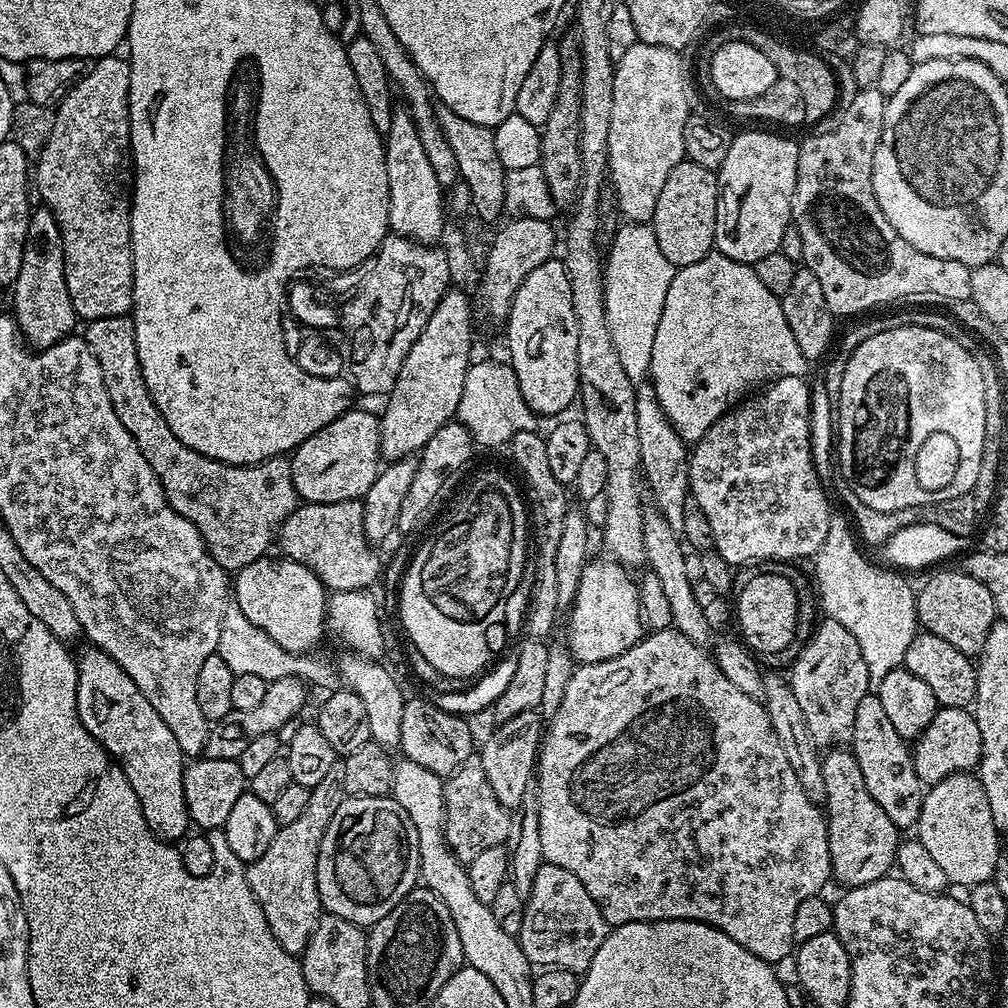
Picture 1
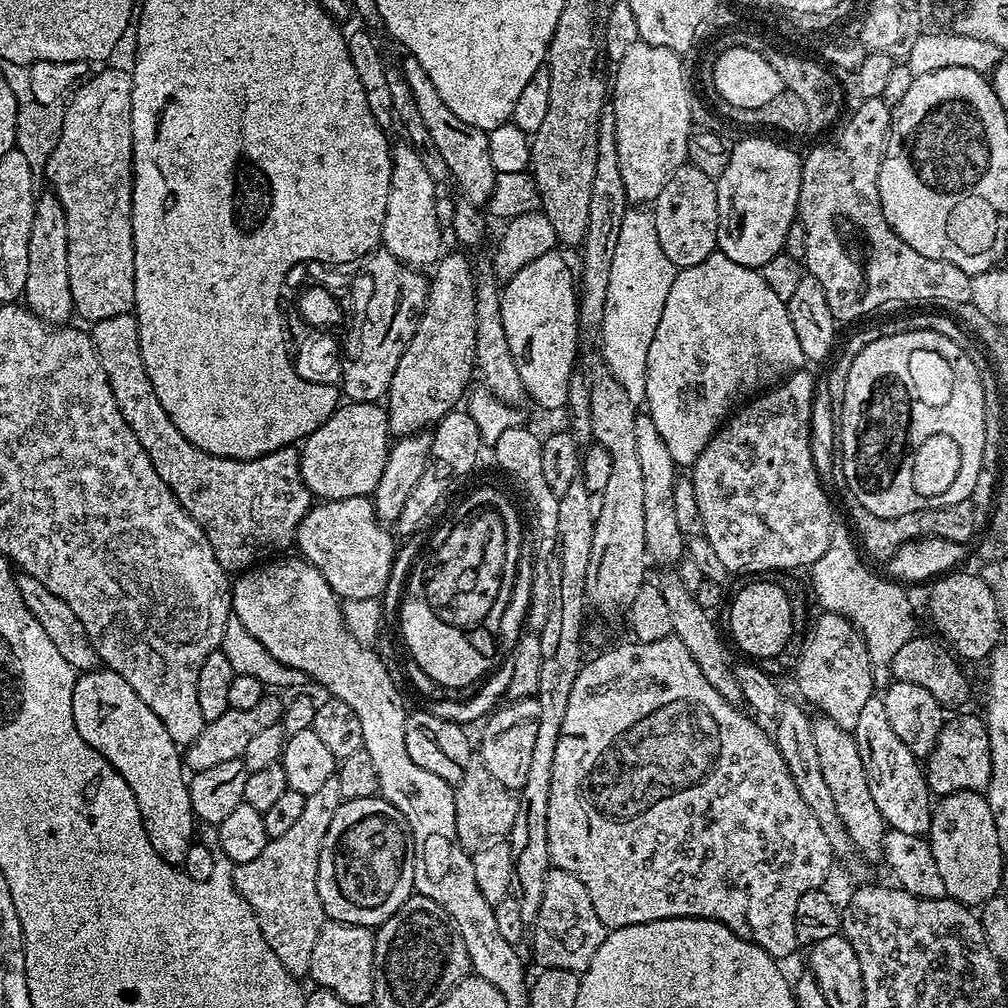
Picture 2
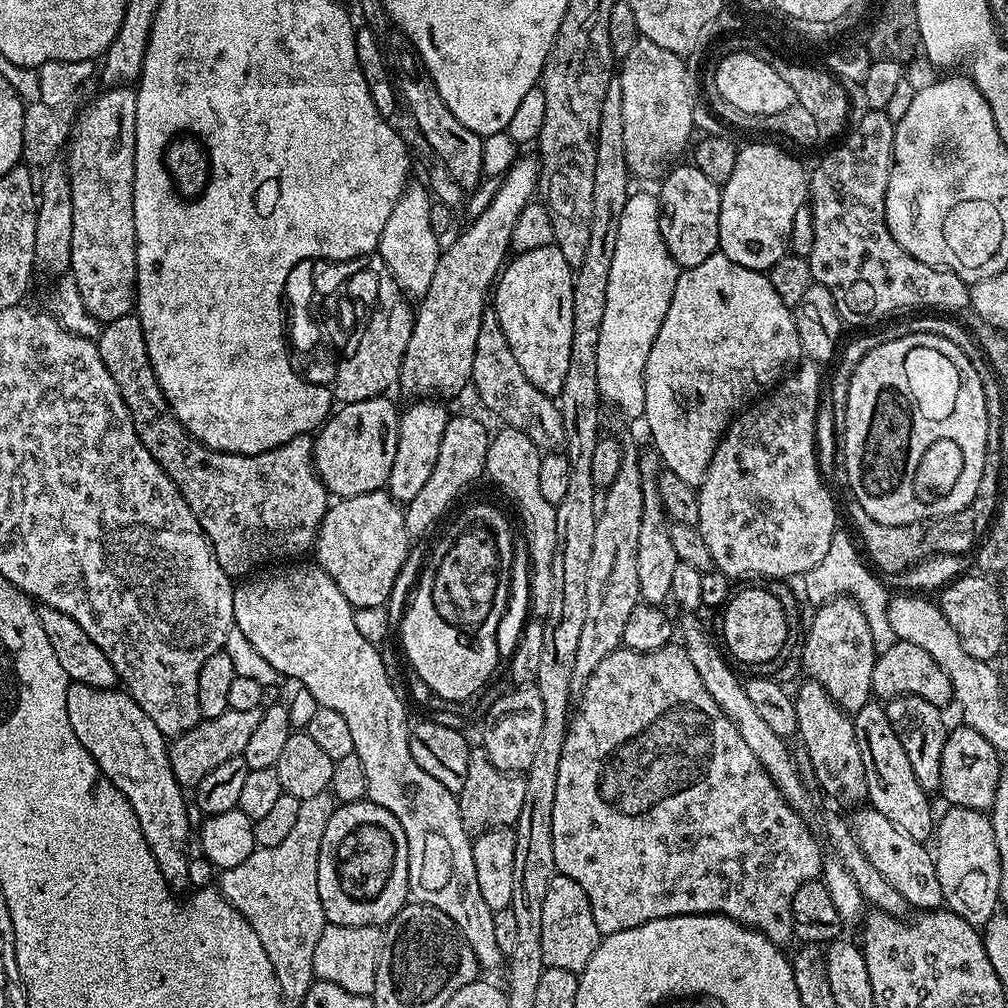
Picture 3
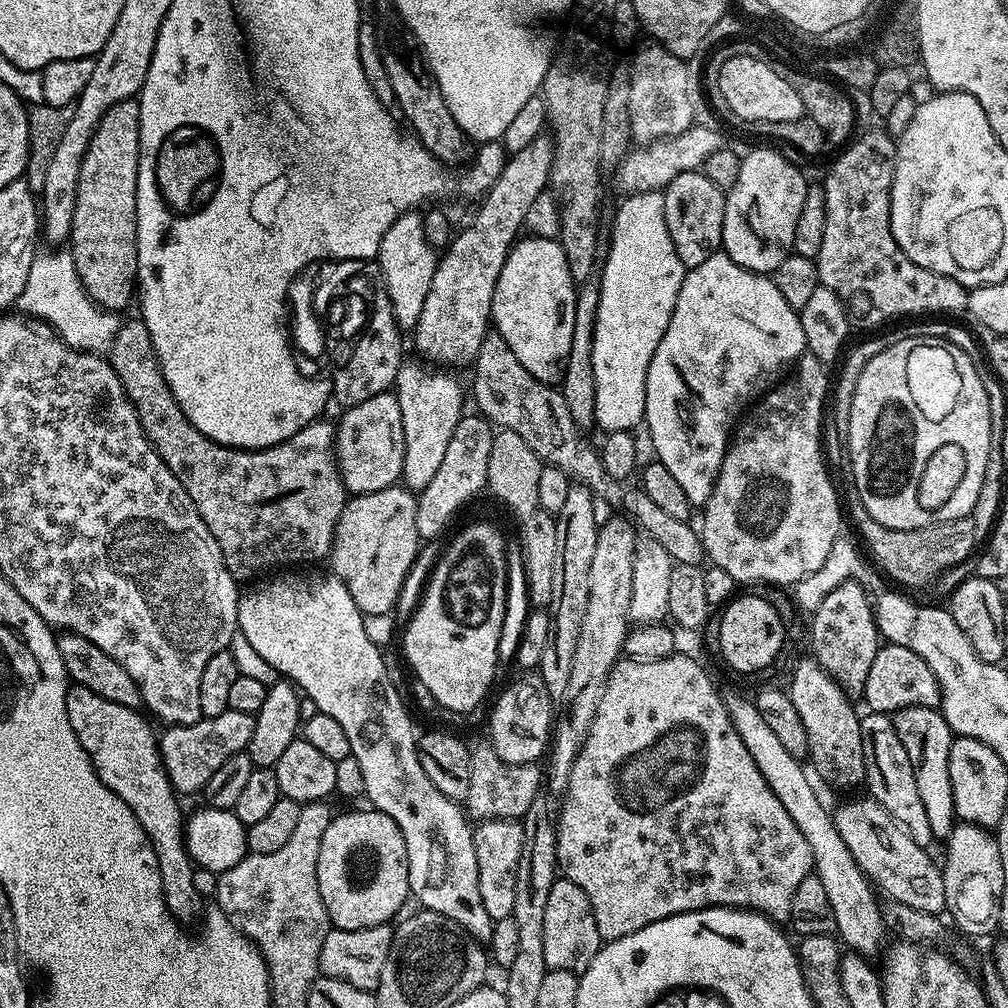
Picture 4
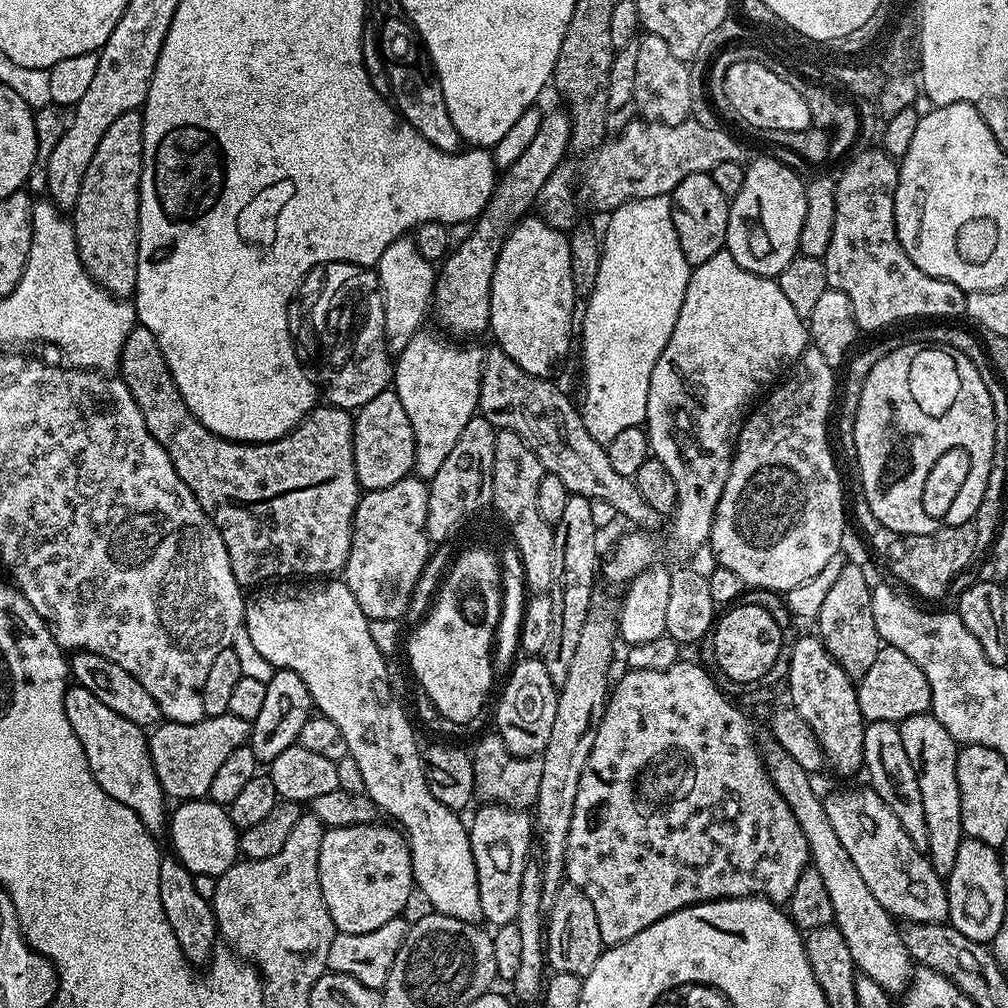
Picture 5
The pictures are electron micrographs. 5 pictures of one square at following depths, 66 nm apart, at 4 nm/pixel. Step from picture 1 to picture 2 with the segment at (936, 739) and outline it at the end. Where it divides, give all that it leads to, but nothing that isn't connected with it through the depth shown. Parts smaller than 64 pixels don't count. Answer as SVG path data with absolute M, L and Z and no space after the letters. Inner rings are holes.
M979 715L960 716L945 723L934 750L926 757L926 775L928 791L936 798L954 792L984 792L987 789L990 782L990 738Z

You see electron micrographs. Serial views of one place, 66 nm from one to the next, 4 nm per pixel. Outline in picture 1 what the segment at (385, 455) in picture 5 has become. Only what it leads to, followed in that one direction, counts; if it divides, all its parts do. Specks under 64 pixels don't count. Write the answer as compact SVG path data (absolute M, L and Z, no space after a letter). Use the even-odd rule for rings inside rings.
M349 410L334 418L318 434L310 434L291 453L294 490L301 501L329 504L360 500L374 486L382 467L380 455L380 421L377 413Z

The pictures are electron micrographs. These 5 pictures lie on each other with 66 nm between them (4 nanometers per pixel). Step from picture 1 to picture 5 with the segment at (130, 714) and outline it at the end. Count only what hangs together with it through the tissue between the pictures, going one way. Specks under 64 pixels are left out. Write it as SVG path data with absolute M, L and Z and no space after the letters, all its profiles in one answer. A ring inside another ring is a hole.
M69 686L66 690L64 709L66 718L70 718L70 726L74 726L74 734L78 734L78 742L82 742L82 750L86 750L98 786L102 786L110 798L118 798L122 806L130 806L130 810L142 818L142 826L146 826L153 836L163 837L170 819L170 808L164 805L166 797L158 782L158 774L154 774L145 729L130 722L130 718L122 718L122 714L110 710L110 706L98 702L90 690L79 686ZM168 854L160 860L158 870L158 898L162 898L162 910L166 914L166 922L170 922L170 930L174 930L174 938L178 938L178 946L182 954L193 966L207 965L214 955L218 944L216 916L212 913L212 905L194 887L194 876L175 855Z

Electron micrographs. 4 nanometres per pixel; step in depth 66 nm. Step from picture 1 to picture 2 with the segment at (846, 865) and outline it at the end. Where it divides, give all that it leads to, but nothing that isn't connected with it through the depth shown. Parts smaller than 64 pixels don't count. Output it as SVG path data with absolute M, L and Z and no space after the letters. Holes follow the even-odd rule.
M817 715L811 723L812 741L818 750L818 767L822 769L826 787L834 797L834 806L838 806L838 818L842 818L846 834L850 834L860 852L879 853L884 846L886 825L882 814L878 814L878 806L874 806L870 782L866 782L866 769L862 767L862 758L858 755L855 735L821 715Z

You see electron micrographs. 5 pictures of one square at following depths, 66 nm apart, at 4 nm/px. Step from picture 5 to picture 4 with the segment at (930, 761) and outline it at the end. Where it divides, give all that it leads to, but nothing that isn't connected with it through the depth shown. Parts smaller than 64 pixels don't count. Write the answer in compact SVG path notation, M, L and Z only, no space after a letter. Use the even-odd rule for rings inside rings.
M906 706L899 708L892 716L894 730L898 730L898 738L902 741L902 747L906 755L910 757L910 766L914 766L914 782L918 782L918 794L922 797L922 806L926 810L927 822L930 822L930 830L937 841L944 842L957 819L956 807L954 806L954 794L950 790L950 746L954 739L954 733L946 722L944 713L926 706Z

